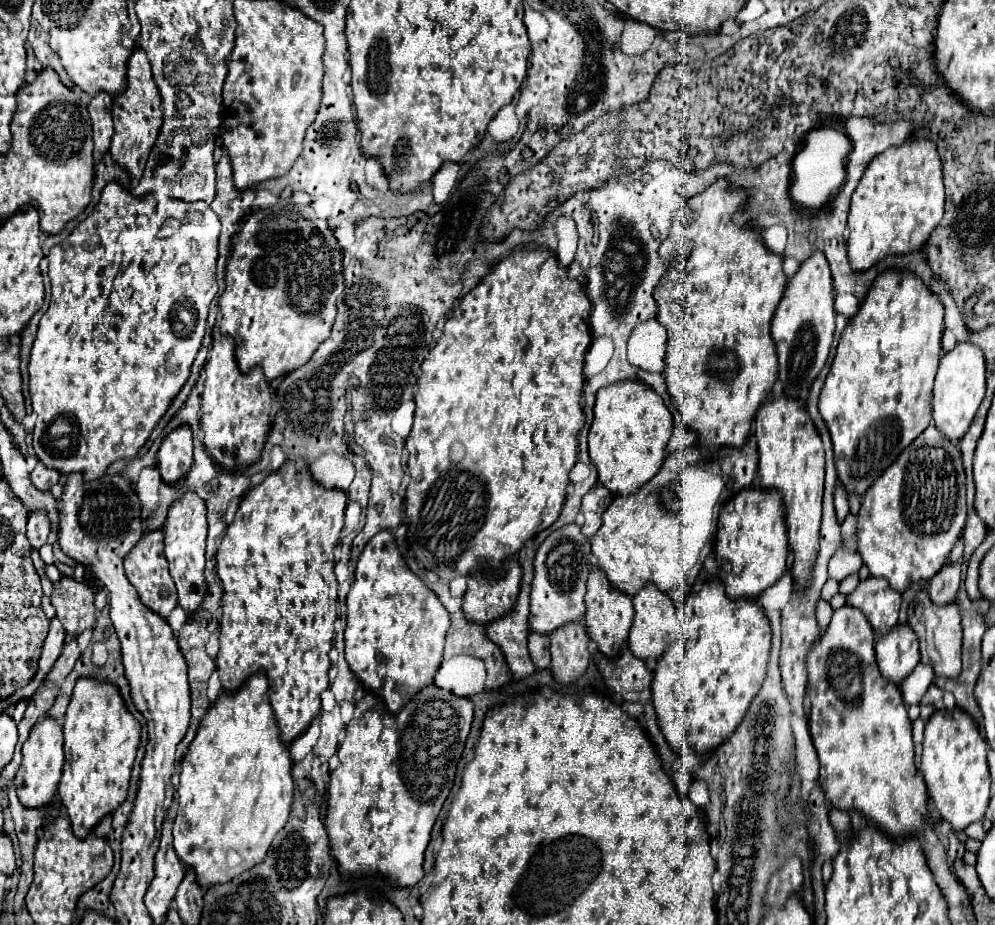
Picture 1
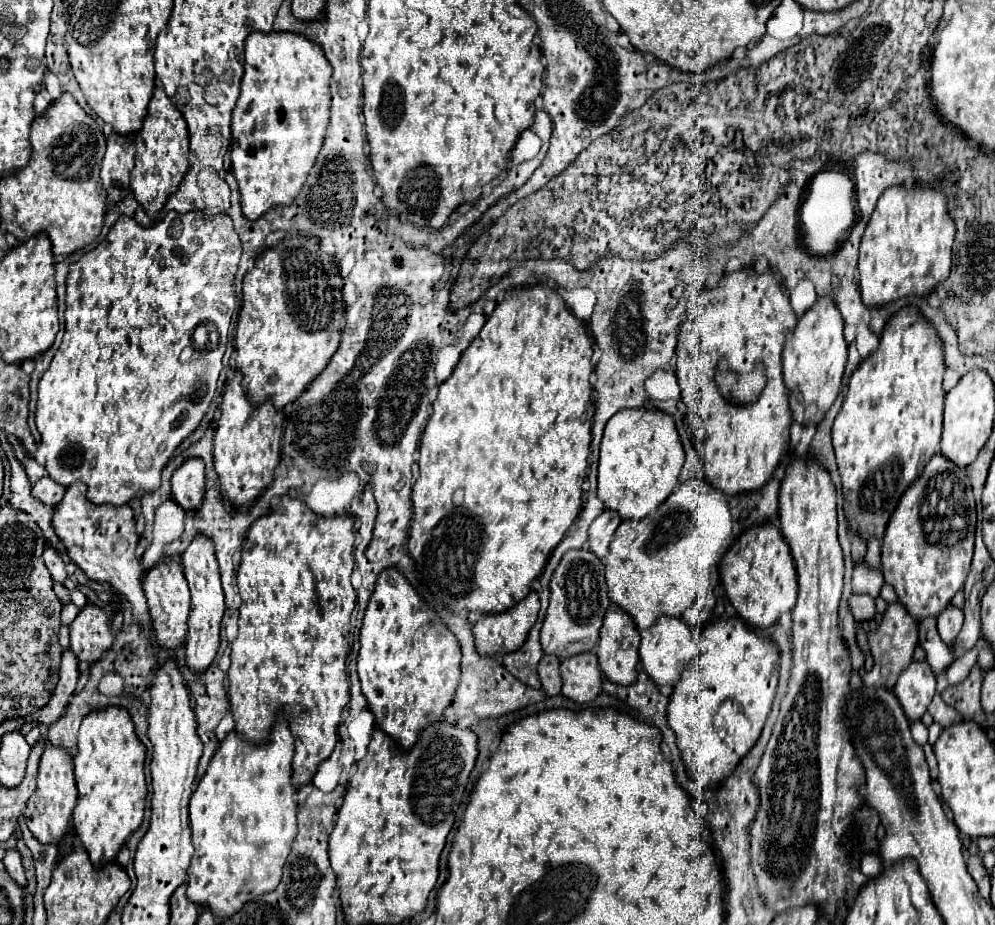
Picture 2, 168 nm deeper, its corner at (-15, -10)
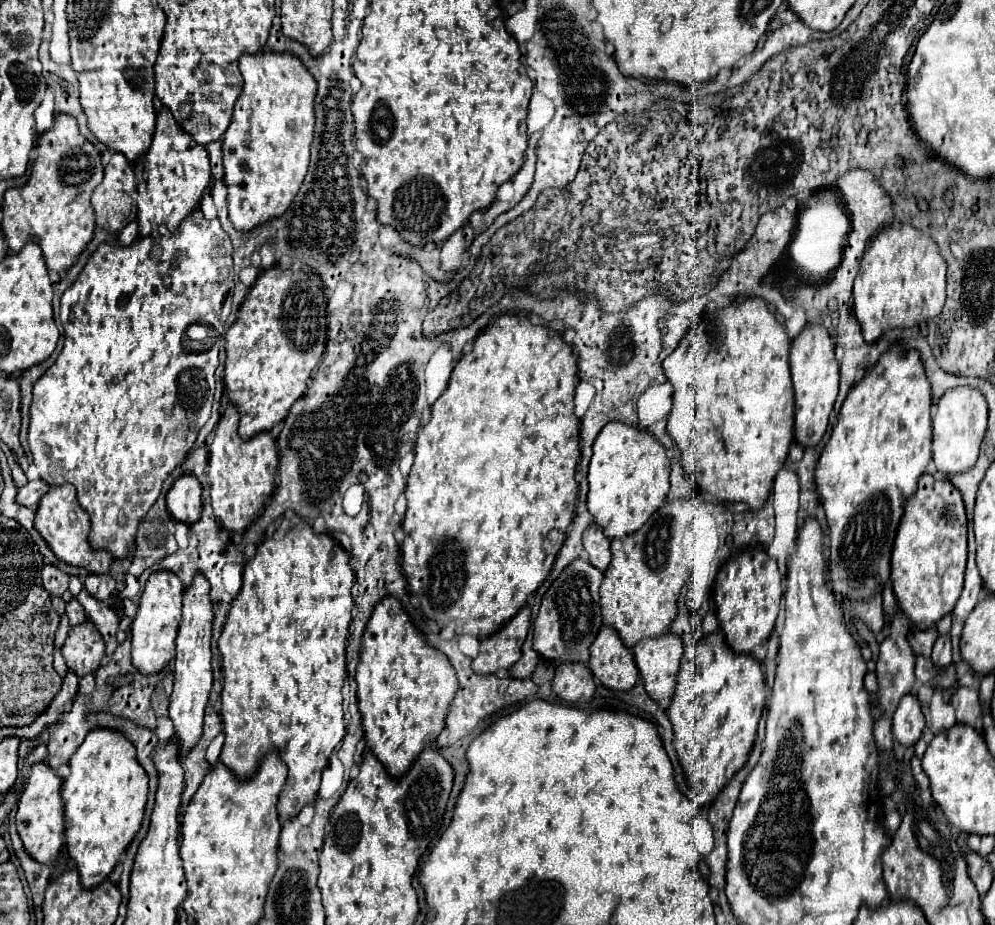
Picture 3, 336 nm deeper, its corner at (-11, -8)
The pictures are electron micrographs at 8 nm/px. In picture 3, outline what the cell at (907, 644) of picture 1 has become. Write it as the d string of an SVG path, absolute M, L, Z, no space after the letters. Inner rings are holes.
M917 694L903 696L893 716L895 740L903 746L915 744L921 738L923 728L925 728L925 716L923 716Z

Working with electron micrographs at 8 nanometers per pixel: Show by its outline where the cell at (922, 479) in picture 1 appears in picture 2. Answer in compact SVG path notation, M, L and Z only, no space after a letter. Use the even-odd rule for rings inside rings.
M935 454L923 476L907 488L907 492L899 500L899 508L895 508L891 516L891 524L887 524L887 532L881 544L881 564L883 564L883 578L891 584L897 592L899 602L915 616L923 620L927 616L939 616L951 602L951 598L963 588L965 578L969 574L971 556L973 556L973 538L975 538L975 500L971 482L967 478L967 470L951 464L941 454Z

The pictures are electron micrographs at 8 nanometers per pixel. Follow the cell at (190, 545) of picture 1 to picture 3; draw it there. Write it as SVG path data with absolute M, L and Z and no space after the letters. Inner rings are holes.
M195 574L191 586L183 592L183 620L177 634L177 656L175 656L175 686L169 704L169 718L175 724L175 738L179 742L179 754L195 746L203 732L203 712L211 692L211 626L213 606L209 596L209 582L203 574Z

